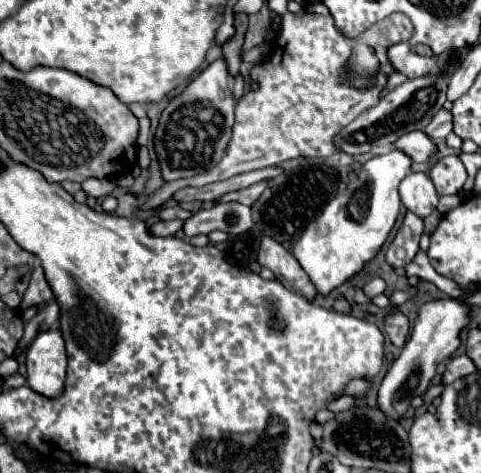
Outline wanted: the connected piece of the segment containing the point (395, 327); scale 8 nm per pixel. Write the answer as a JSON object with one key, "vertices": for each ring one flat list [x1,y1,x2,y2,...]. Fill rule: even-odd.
{"vertices":[[399,311,389,313,385,317,385,329,387,329,387,335,389,335,391,343,395,343,397,347,405,345,407,335,409,335,409,321,403,313,399,313]]}

